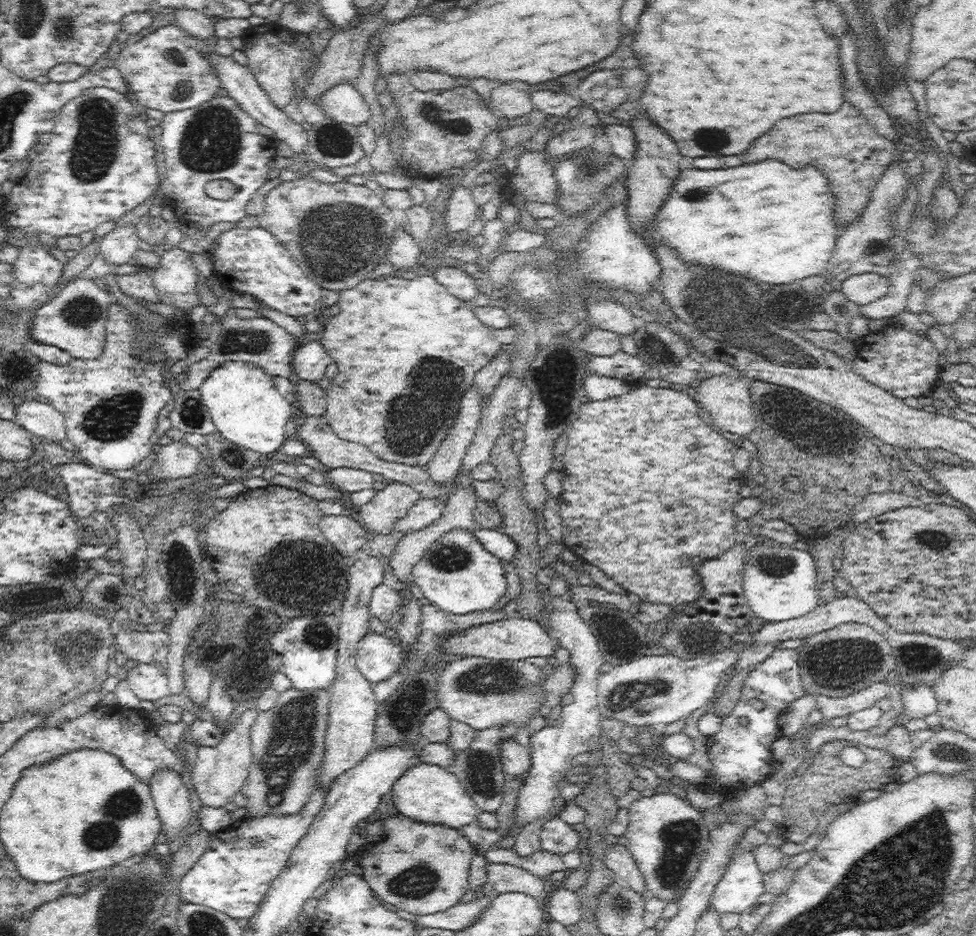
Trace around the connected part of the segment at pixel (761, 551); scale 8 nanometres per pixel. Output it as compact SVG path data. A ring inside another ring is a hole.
M764 539L750 549L744 566L743 590L754 616L770 623L782 622L812 614L818 608L817 570L811 555L809 551Z

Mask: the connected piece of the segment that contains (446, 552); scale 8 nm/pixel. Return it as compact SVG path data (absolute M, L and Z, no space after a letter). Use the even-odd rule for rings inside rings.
M454 528L434 542L412 572L424 598L442 611L469 614L492 609L505 596L507 582L502 562L487 552L472 530Z

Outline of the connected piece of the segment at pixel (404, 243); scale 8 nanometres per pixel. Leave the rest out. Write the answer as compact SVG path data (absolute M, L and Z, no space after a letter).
M398 229L395 232L392 244L389 246L387 259L400 273L423 260L422 248L412 238L412 235Z

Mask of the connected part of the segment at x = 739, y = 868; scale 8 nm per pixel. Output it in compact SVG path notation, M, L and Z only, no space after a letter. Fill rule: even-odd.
M739 852L714 886L709 906L723 915L728 912L741 913L756 904L756 900L765 891L762 874L754 852Z

